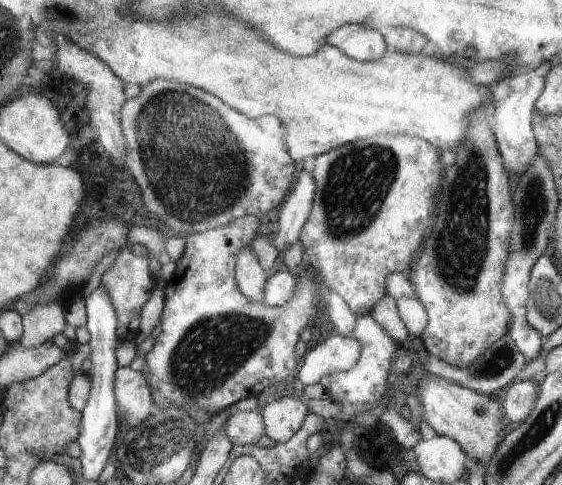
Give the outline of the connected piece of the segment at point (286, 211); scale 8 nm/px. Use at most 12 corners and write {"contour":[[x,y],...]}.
{"contour":[[297,172],[284,199],[273,244],[285,253],[300,243],[316,198],[316,178]]}

